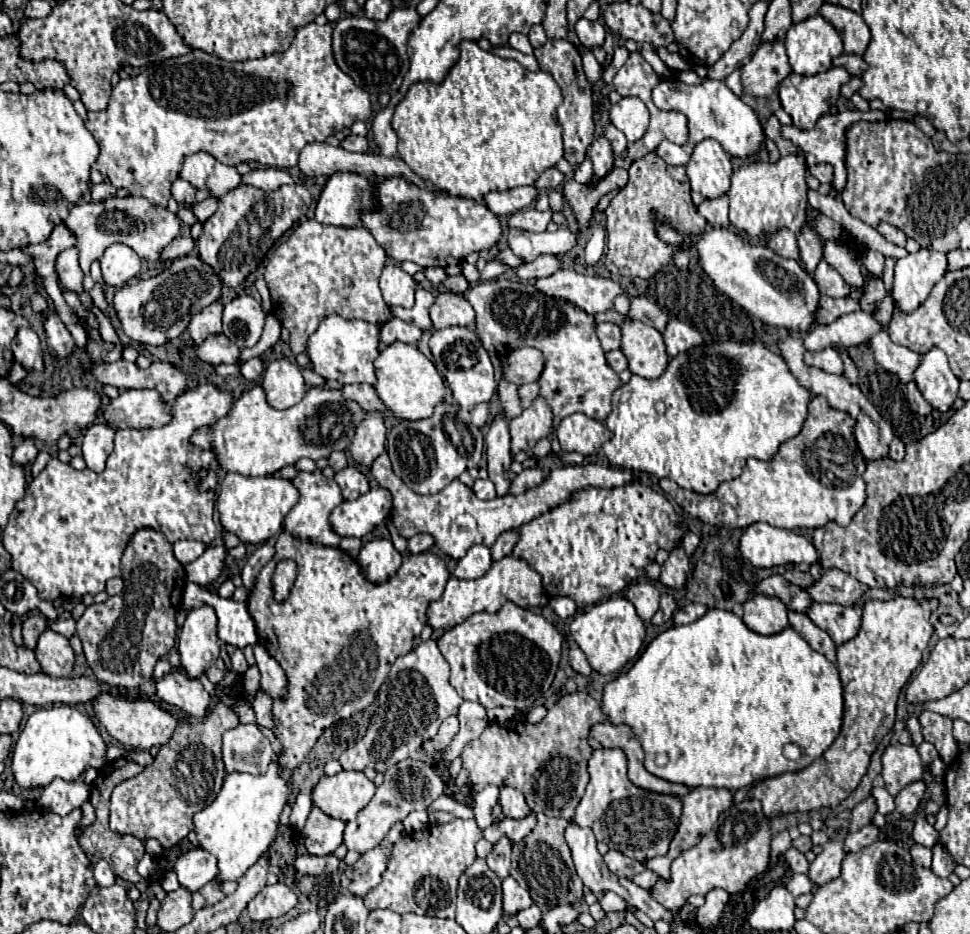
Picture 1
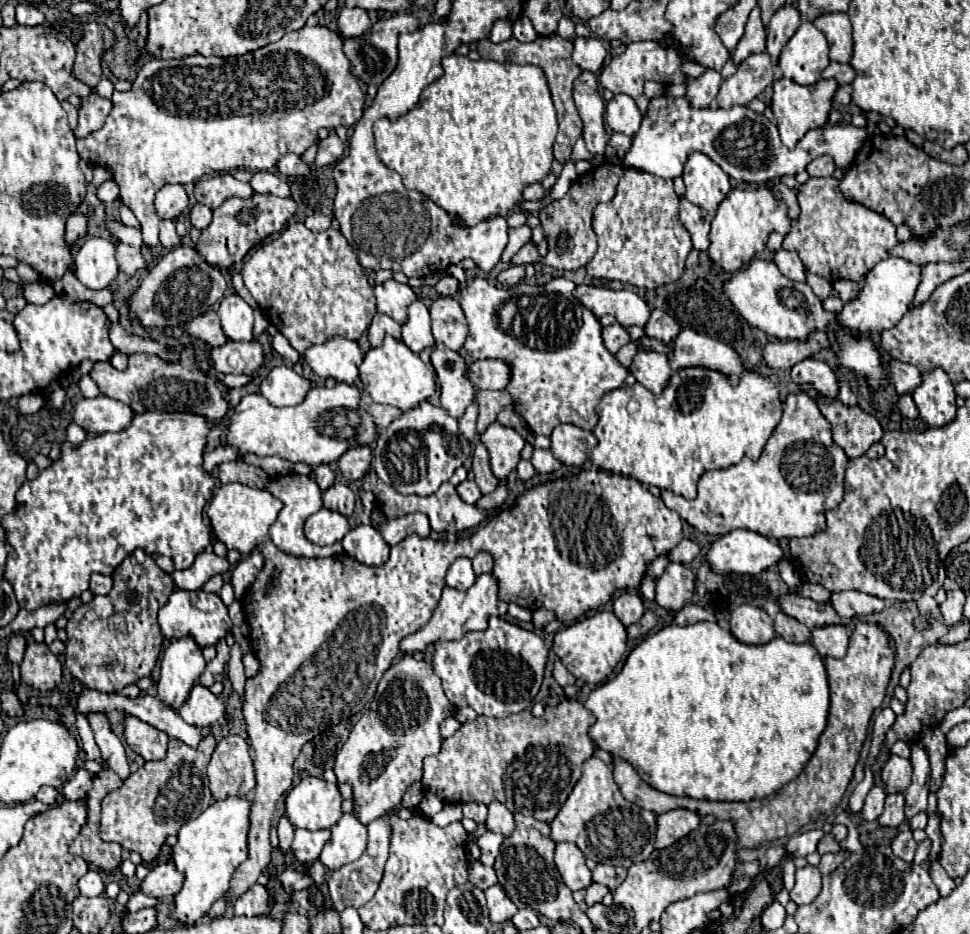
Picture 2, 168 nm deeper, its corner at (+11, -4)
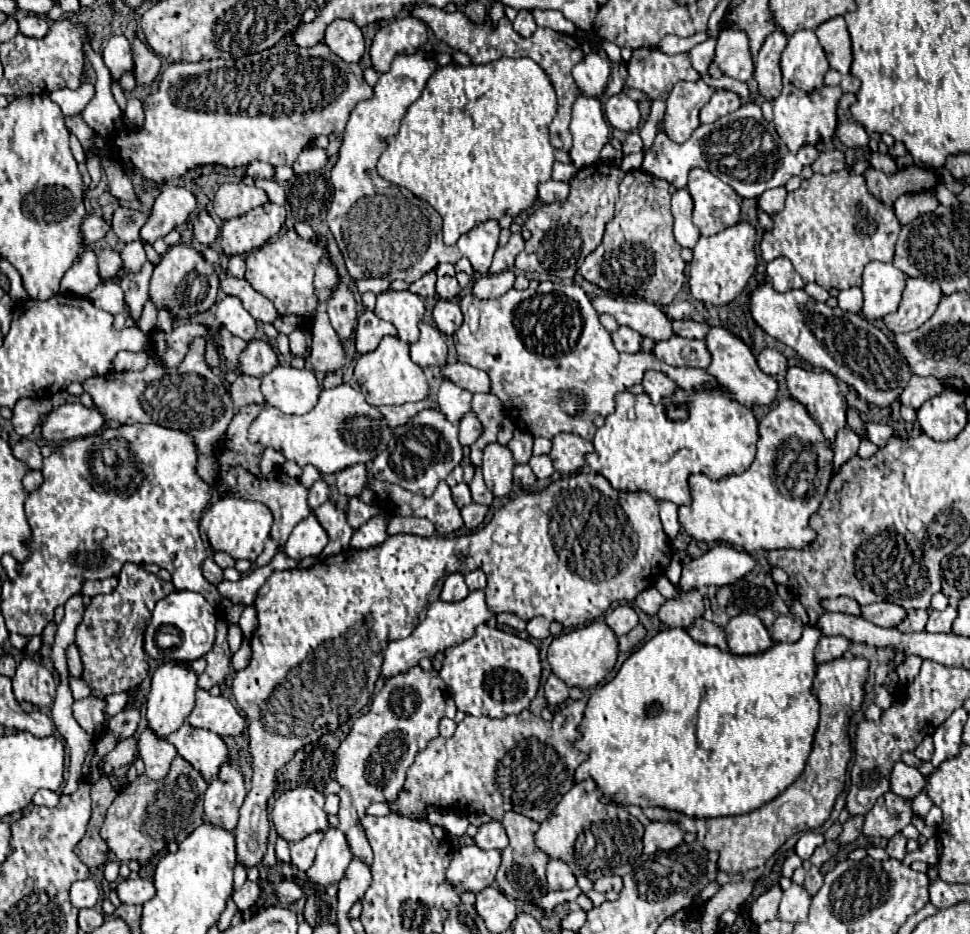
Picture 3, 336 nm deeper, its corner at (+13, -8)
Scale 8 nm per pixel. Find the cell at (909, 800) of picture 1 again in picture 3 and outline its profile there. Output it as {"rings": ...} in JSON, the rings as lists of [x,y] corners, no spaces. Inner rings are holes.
{"rings":[[[886,792],[876,800],[874,808],[866,814],[864,834],[866,836],[882,836],[892,838],[912,820],[912,806],[906,798],[896,796],[894,792]]]}

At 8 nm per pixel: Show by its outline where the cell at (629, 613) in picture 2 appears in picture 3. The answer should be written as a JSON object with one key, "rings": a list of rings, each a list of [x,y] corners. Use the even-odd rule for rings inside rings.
{"rings":[[[618,604],[606,614],[606,624],[614,630],[616,636],[622,636],[638,624],[638,614],[630,604]]]}

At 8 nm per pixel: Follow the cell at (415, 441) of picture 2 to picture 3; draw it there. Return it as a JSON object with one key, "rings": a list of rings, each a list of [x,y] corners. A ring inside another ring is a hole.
{"rings":[[[422,410],[404,426],[392,430],[388,448],[380,452],[372,462],[372,474],[378,480],[402,486],[408,492],[432,496],[438,482],[446,480],[448,474],[460,464],[460,460],[462,446],[458,442],[456,424],[448,422],[440,410]]]}

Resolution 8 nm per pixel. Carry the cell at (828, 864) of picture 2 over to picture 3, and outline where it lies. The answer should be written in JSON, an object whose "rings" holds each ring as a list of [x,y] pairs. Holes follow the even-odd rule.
{"rings":[[[812,866],[806,874],[806,882],[804,882],[806,890],[810,890],[810,894],[816,894],[822,888],[822,884],[824,884],[824,874],[820,872],[818,866]]]}

